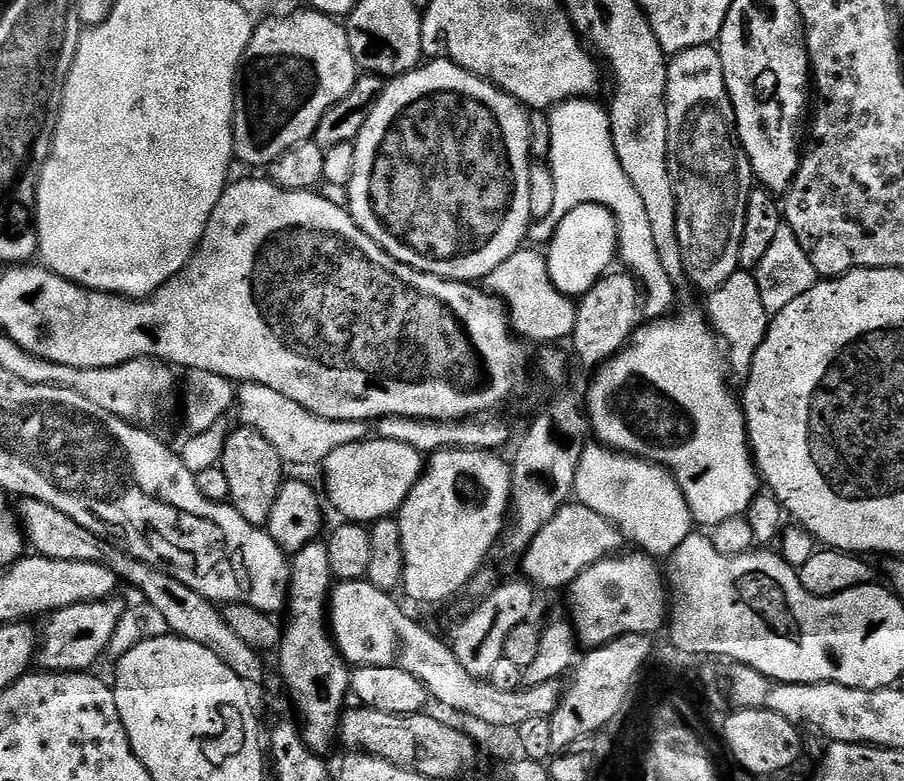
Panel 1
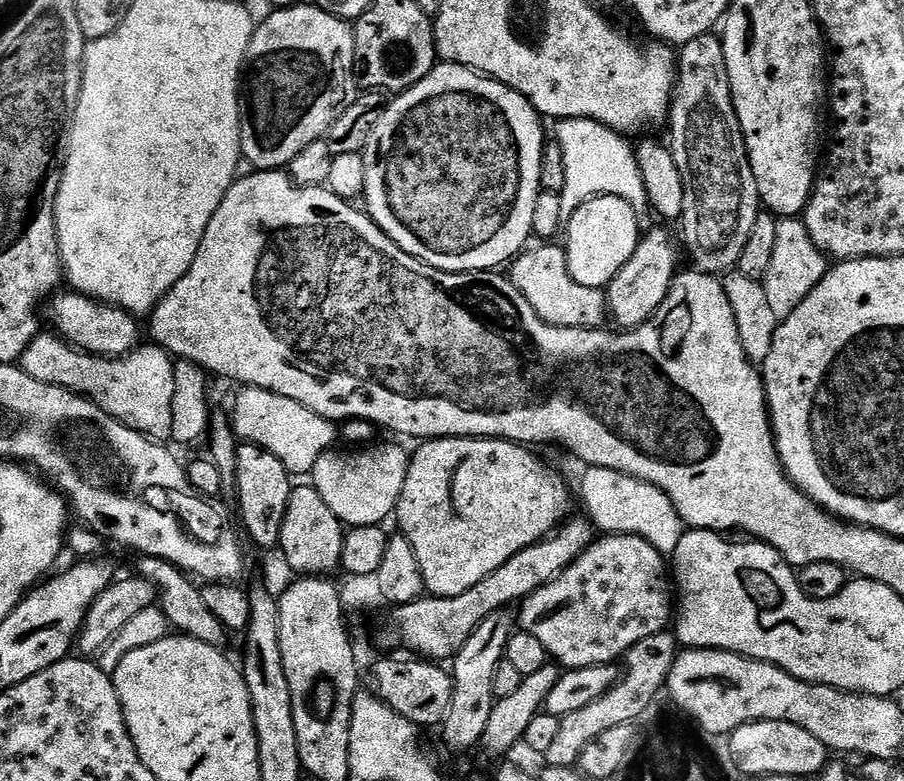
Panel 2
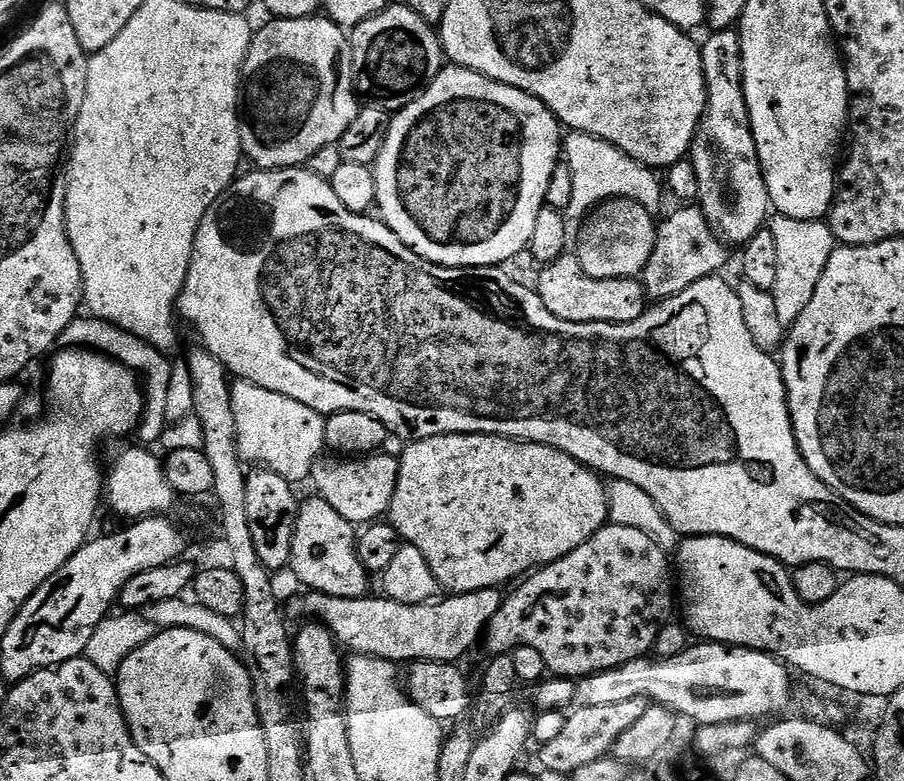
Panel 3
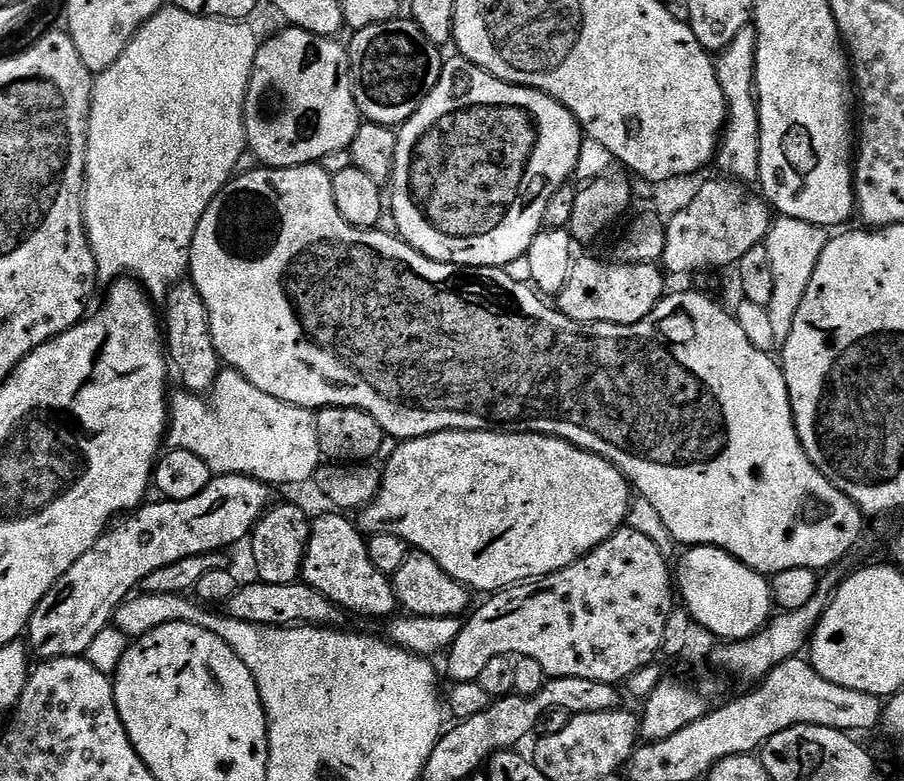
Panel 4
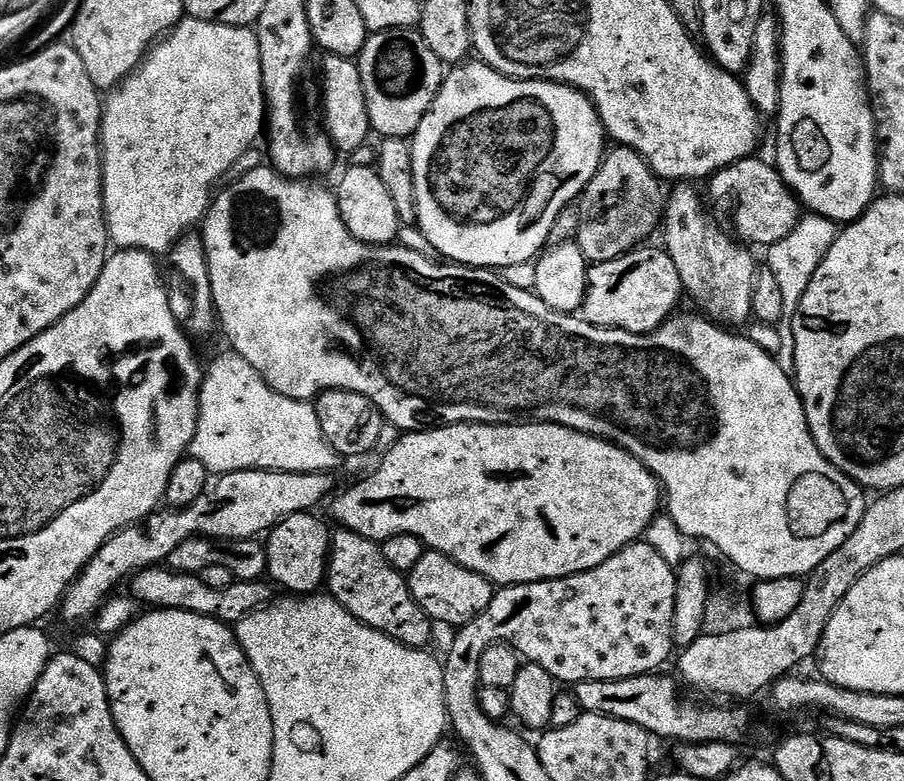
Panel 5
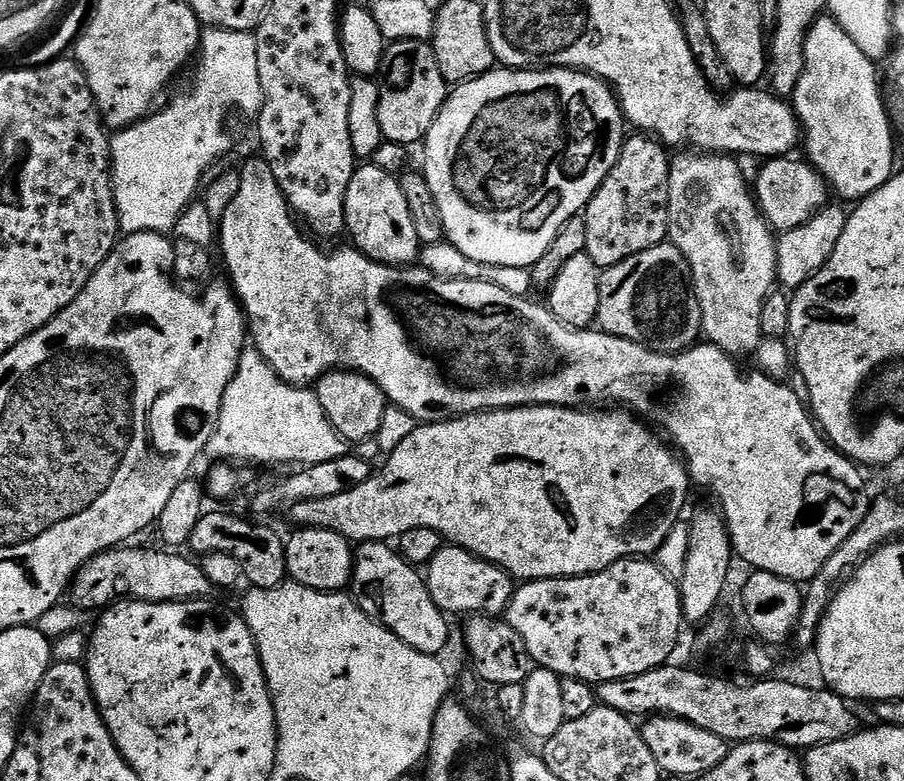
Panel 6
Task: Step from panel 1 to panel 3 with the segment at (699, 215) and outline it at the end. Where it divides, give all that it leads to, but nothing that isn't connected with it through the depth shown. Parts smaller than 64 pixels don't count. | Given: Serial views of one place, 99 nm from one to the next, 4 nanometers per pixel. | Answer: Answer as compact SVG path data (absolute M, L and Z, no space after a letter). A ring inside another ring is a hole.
M721 28L711 34L700 49L708 105L696 127L690 153L694 174L698 174L696 200L716 239L728 246L743 246L765 227L770 201L744 97L739 31Z

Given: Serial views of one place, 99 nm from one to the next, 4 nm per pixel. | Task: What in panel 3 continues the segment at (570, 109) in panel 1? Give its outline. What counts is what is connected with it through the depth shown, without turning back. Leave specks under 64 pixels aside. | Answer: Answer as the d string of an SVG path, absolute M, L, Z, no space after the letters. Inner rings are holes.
M572 132L569 137L569 140L567 137L562 144L563 155L574 174L574 198L566 209L569 217L583 217L589 211L588 204L596 206L613 198L633 200L648 212L659 213L660 203L663 202L664 196L666 197L666 192L662 187L661 177L659 180L656 177L659 175L653 169L640 164L622 150L618 150L605 140L599 140L596 136L588 136L585 132Z

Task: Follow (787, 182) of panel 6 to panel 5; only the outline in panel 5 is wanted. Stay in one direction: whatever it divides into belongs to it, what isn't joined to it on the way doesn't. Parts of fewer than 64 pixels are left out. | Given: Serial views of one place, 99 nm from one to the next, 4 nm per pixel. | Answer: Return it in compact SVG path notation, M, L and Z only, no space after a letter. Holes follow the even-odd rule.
M749 158L723 168L707 181L707 199L720 212L732 216L732 224L736 227L735 235L745 245L761 244L764 250L782 242L794 226L798 226L802 219L802 205L792 193L791 188L776 169L775 163Z

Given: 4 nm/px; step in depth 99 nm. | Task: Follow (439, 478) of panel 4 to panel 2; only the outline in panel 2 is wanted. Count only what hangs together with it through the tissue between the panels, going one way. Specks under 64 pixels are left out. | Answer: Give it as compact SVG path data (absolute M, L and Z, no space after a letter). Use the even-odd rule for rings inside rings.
M446 436L438 440L425 440L419 445L415 453L411 453L408 462L406 482L402 486L400 500L396 504L394 520L400 523L399 531L410 542L410 546L416 551L416 561L420 567L420 579L424 581L424 592L429 596L457 596L466 594L470 586L478 586L498 566L506 566L514 554L526 550L526 546L532 546L556 531L565 523L568 512L568 488L564 485L562 477L552 474L535 456L535 451L527 447L512 443L511 440L497 440L495 438L473 438L470 436Z

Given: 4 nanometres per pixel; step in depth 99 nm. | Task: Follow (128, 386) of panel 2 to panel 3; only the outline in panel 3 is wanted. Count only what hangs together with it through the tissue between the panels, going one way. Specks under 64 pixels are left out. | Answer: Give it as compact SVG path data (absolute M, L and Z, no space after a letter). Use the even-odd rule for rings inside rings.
M88 314L85 317L85 320L83 318L72 320L70 326L66 326L66 330L58 341L59 347L61 349L86 348L95 350L101 352L103 356L109 356L111 360L117 360L119 364L124 364L131 372L137 373L141 377L148 376L144 414L140 418L138 436L145 440L141 440L145 445L152 446L152 443L163 434L164 428L167 429L170 424L166 418L166 397L169 393L173 361L165 353L150 346L150 342L146 342L110 322L99 320L97 316Z

